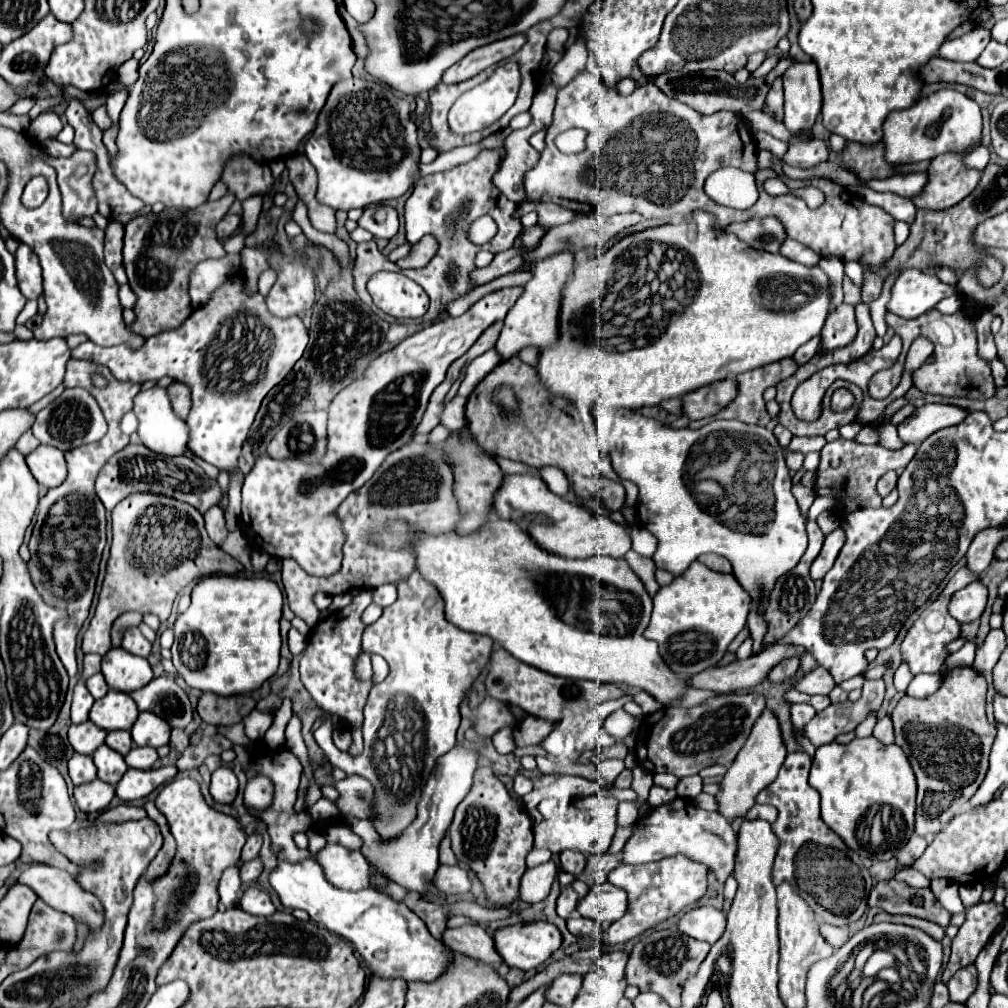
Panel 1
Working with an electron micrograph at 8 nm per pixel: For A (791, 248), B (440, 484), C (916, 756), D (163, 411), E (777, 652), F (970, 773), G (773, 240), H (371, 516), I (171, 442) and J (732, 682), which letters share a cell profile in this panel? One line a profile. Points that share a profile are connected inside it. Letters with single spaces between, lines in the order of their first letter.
A
B H
C F
D I
E J
G

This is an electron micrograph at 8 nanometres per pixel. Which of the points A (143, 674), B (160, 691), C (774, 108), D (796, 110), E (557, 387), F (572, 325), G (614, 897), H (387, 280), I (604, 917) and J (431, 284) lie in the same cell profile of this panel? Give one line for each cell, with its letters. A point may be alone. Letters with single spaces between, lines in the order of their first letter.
A
B
C
D
E F
G I
H
J

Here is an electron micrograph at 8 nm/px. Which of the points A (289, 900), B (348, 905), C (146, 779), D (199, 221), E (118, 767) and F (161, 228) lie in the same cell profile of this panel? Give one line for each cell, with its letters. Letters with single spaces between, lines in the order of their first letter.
A B
C
D F
E

